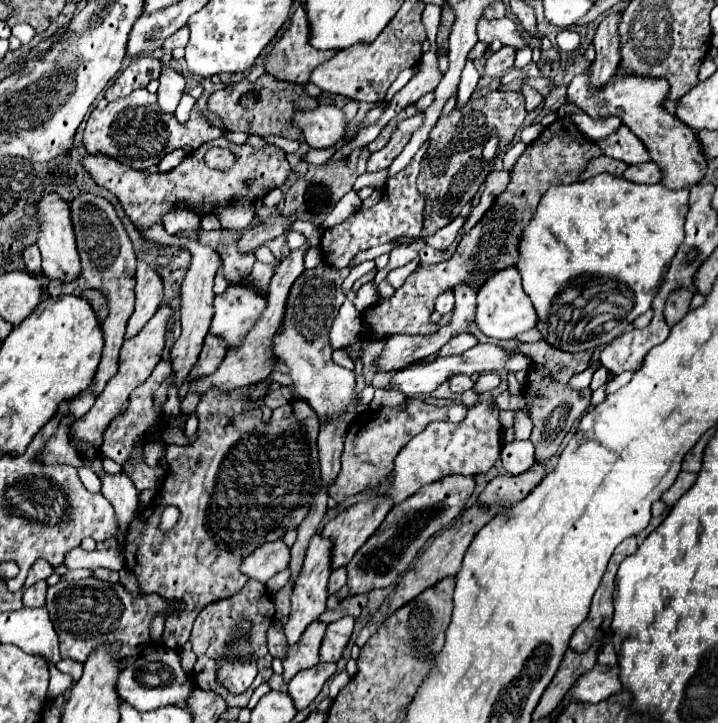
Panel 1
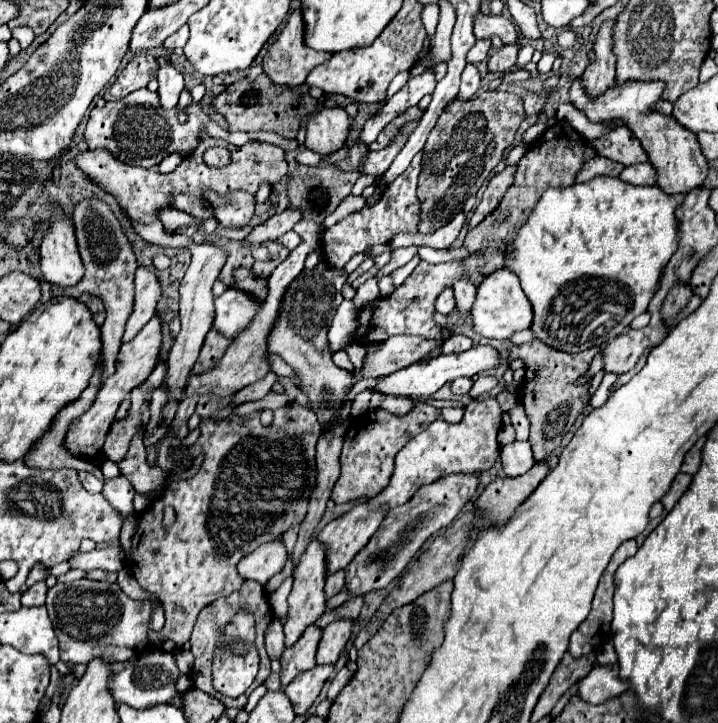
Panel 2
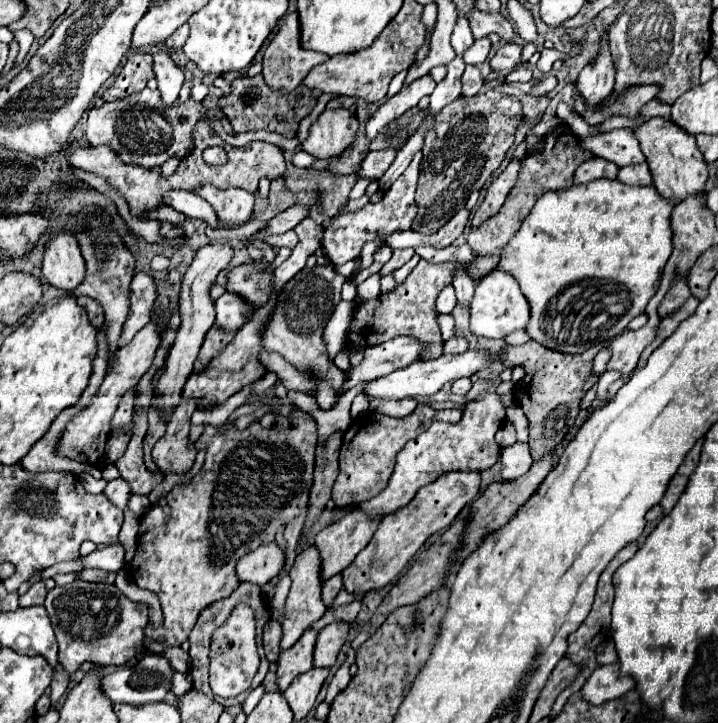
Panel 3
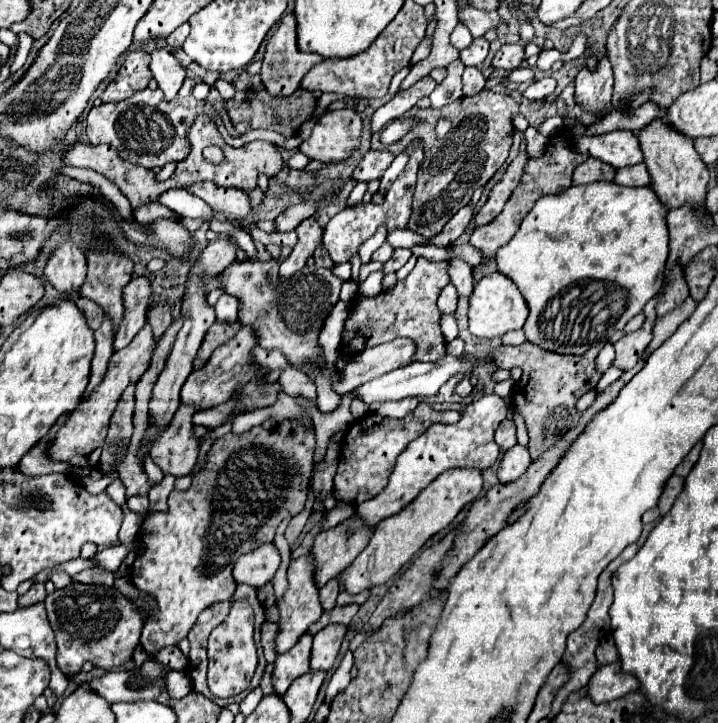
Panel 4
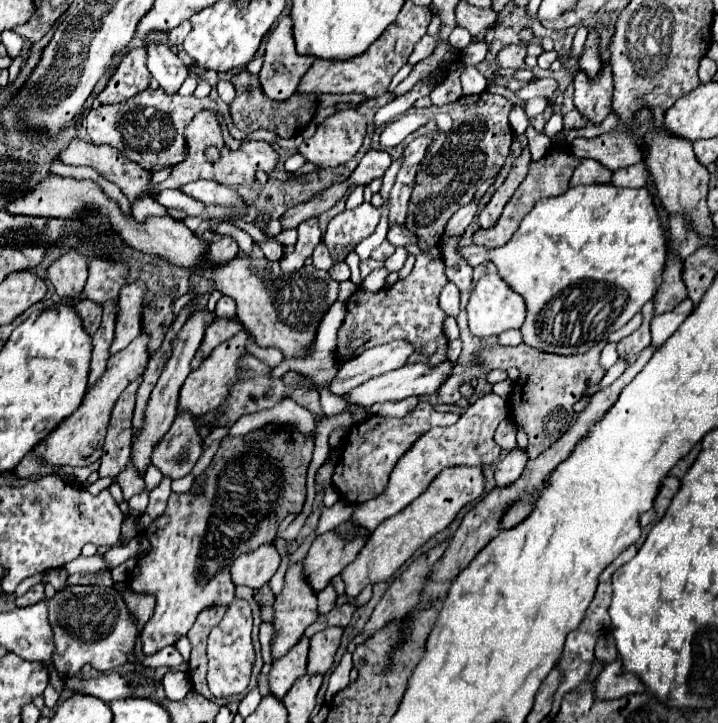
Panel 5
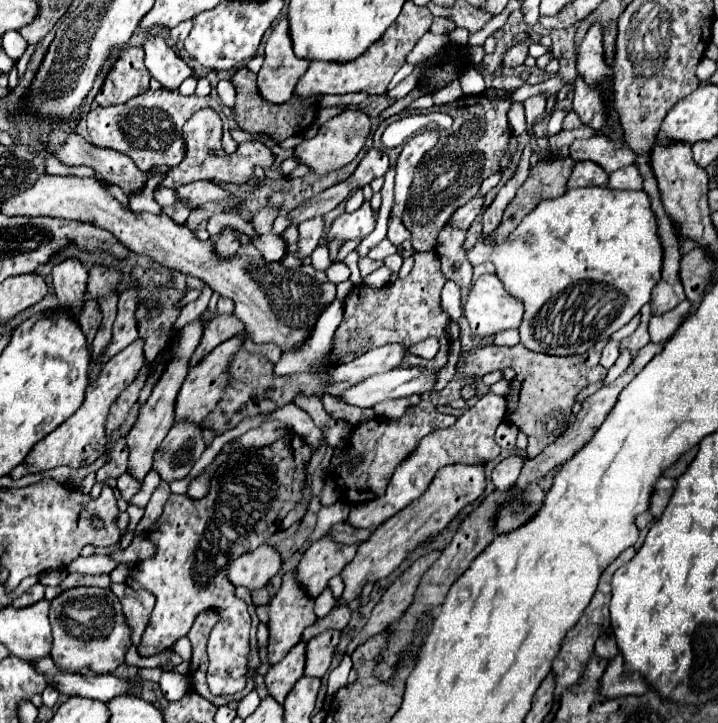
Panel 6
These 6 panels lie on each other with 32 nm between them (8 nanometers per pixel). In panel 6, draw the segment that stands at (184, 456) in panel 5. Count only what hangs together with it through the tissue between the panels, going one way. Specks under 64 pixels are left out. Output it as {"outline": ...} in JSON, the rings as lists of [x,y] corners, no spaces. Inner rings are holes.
{"outline":[[[174,424],[170,428],[168,436],[164,438],[164,442],[160,444],[160,448],[156,450],[152,468],[160,474],[160,480],[164,480],[164,482],[182,480],[190,474],[194,462],[200,458],[204,448],[206,448],[206,444],[202,440],[202,428],[200,426],[196,426],[196,424]]]}

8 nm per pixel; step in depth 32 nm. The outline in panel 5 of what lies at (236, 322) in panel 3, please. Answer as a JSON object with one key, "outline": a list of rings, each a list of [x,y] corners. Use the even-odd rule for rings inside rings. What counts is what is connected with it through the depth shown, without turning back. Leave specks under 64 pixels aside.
{"outline":[[[222,296],[216,304],[216,316],[228,316],[228,318],[234,318],[236,316],[236,304],[232,298],[228,296]]]}

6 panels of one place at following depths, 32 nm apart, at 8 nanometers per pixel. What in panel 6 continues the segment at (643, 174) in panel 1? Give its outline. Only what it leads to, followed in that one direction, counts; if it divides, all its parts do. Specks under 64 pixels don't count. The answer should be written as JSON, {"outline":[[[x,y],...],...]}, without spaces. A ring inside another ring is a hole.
{"outline":[[[632,164],[632,166],[612,172],[608,176],[608,188],[612,188],[612,190],[642,190],[642,180],[640,180],[638,168]]]}

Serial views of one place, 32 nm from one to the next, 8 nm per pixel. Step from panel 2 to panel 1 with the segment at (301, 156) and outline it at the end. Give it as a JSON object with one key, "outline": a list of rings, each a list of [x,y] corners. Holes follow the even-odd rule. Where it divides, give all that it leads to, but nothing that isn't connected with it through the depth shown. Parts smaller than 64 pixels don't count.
{"outline":[[[342,140],[336,148],[332,148],[332,150],[308,150],[308,152],[304,152],[302,154],[302,160],[304,162],[312,162],[312,164],[324,164],[324,162],[328,162],[330,158],[332,158],[332,154],[342,146],[342,144],[346,144],[348,140]]]}

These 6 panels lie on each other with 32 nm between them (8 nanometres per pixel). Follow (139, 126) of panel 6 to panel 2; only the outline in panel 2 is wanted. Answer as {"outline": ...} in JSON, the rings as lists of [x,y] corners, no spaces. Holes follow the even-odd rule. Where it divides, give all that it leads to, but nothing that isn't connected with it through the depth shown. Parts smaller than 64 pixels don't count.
{"outline":[[[148,88],[132,92],[132,96],[106,102],[104,108],[92,108],[88,124],[86,124],[86,142],[88,148],[108,148],[114,156],[118,156],[124,164],[142,166],[142,168],[154,168],[158,166],[166,156],[178,152],[182,156],[188,156],[198,144],[198,134],[202,128],[206,128],[208,136],[222,138],[234,146],[242,146],[246,142],[260,141],[276,145],[284,151],[294,151],[299,147],[296,139],[286,139],[271,132],[228,132],[218,122],[214,122],[198,102],[192,102],[186,108],[186,122],[178,122],[178,108],[166,110],[160,106],[158,92],[150,92]]]}

